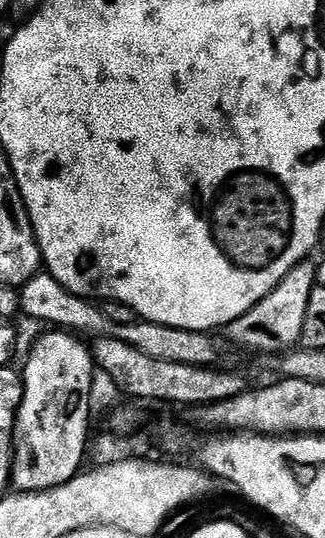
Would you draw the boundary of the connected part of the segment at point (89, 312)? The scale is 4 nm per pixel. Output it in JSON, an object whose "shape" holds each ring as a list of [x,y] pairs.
{"shape":[[[39,272],[29,279],[19,289],[21,300],[21,313],[36,320],[72,328],[80,332],[86,332],[91,337],[106,337],[122,340],[126,344],[132,344],[132,348],[140,348],[156,360],[176,360],[180,364],[192,364],[193,366],[209,366],[218,359],[218,342],[213,333],[201,330],[185,330],[184,328],[172,328],[164,324],[135,320],[132,324],[118,324],[110,320],[101,307],[89,299],[81,298],[77,294],[68,292],[48,272]]]}

